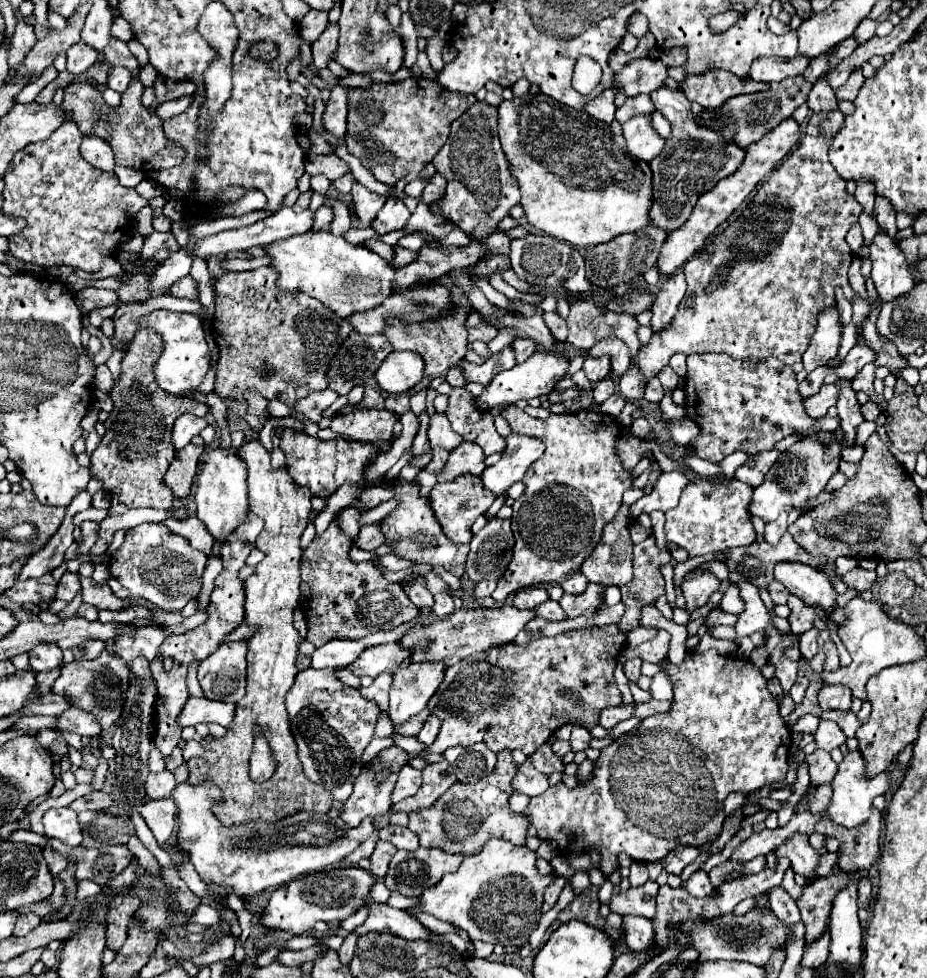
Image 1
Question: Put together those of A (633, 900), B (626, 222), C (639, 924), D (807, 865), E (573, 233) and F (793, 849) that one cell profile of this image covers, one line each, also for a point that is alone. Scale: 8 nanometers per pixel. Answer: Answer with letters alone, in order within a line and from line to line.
A
B E
C
D F

